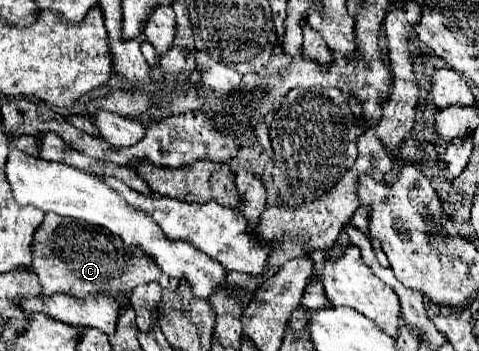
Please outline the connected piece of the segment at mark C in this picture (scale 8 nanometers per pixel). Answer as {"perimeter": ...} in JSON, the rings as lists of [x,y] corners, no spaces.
{"perimeter":[[[45,214],[43,224],[35,230],[31,250],[33,250],[31,270],[39,276],[41,294],[47,294],[47,296],[51,296],[55,292],[71,294],[77,298],[97,296],[97,294],[111,294],[111,296],[129,294],[135,286],[147,284],[153,280],[159,282],[169,292],[175,292],[175,288],[179,286],[179,280],[171,280],[163,272],[159,272],[159,266],[155,262],[151,262],[151,256],[143,256],[143,252],[139,252],[139,248],[123,244],[123,240],[119,240],[119,236],[111,236],[111,232],[107,232],[105,228],[95,228],[93,224],[83,224],[81,220],[67,220],[63,216]]]}

